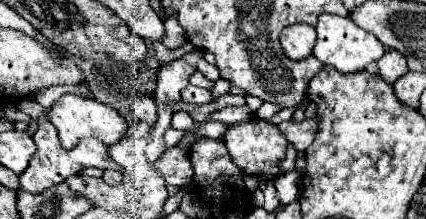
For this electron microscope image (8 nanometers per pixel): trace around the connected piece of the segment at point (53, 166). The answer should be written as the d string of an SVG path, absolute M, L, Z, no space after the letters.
M24 100L24 102L18 102L16 104L22 112L30 114L30 118L36 118L38 120L38 130L34 134L34 142L36 142L36 152L34 156L30 158L30 166L20 174L20 190L24 192L30 192L30 194L40 194L44 192L46 188L50 186L56 186L60 182L64 182L68 176L72 174L78 174L80 170L88 168L88 166L94 166L94 168L102 168L102 170L120 170L120 166L110 158L108 154L108 146L106 144L100 144L100 140L96 140L96 136L86 136L80 140L80 144L76 144L76 148L72 150L64 150L62 144L58 142L58 132L56 128L46 120L46 110L34 100Z

